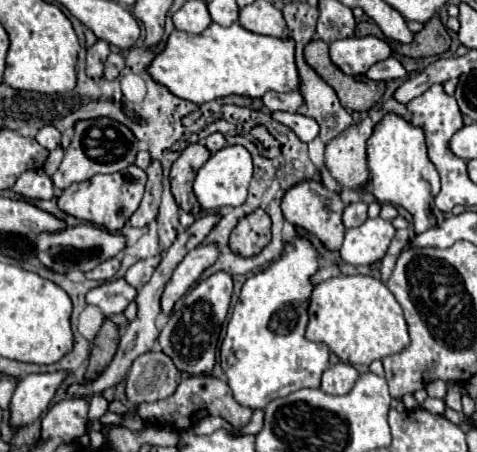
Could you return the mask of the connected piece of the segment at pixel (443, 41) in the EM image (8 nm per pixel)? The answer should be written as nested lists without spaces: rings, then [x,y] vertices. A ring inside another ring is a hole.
[[[432,16],[424,28],[414,34],[414,40],[408,46],[396,46],[396,50],[404,56],[412,56],[412,58],[422,58],[422,56],[434,56],[434,54],[442,54],[450,48],[450,34],[448,30],[442,26],[438,16]]]

